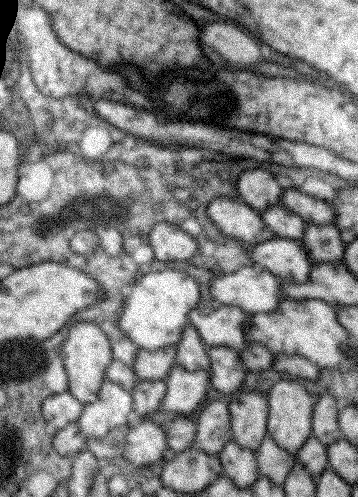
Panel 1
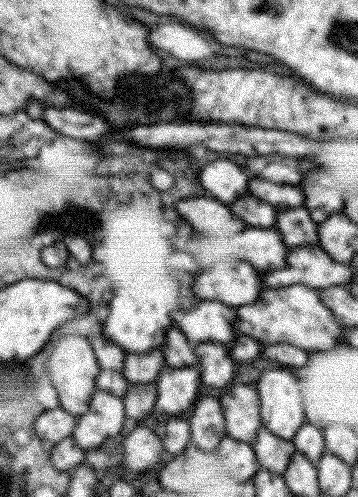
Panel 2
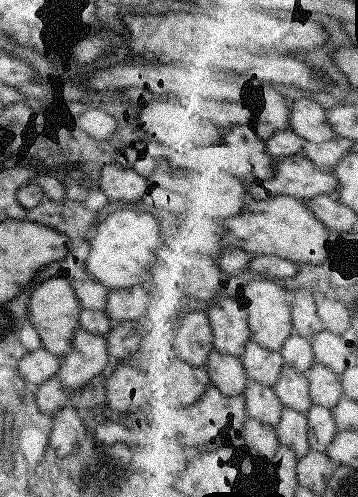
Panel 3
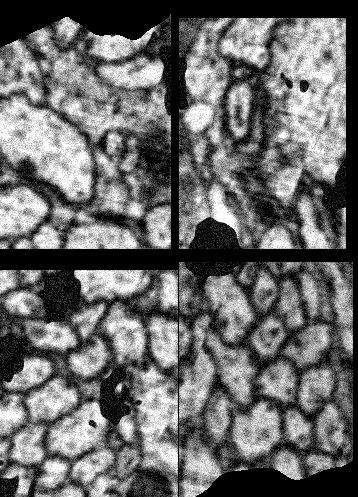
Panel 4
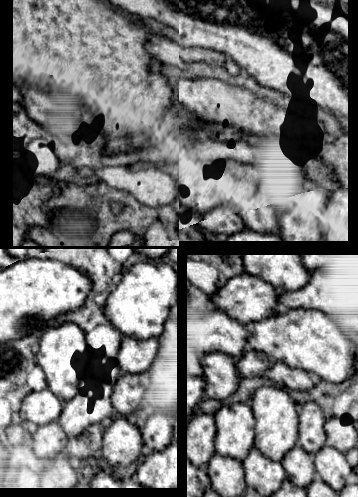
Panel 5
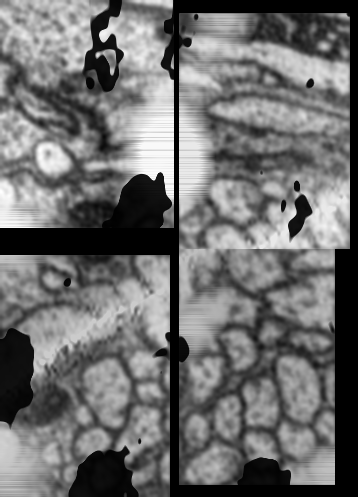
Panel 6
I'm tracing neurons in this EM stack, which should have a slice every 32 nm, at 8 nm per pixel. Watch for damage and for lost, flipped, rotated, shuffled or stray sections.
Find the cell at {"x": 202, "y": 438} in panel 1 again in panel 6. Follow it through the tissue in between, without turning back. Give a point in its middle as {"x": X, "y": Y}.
{"x": 227, "y": 414}

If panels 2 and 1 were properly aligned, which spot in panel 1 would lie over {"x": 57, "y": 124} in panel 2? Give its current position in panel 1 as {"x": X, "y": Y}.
{"x": 103, "y": 113}

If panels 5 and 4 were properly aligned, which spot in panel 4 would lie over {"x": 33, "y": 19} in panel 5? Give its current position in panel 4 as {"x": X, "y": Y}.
{"x": 316, "y": 64}

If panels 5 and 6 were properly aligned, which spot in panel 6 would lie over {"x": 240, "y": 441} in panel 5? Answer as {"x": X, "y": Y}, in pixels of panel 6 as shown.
{"x": 266, "y": 410}

